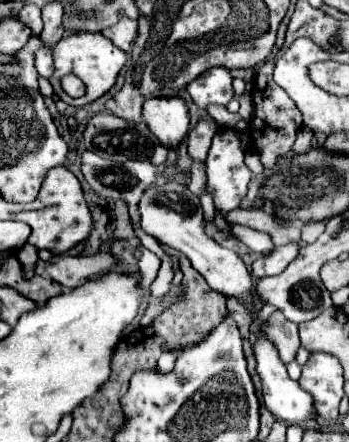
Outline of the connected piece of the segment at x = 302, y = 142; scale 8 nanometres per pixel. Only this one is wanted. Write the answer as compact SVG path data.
M301 127L299 133L297 133L297 141L295 141L295 145L293 145L293 151L295 151L295 153L307 151L307 149L311 147L311 139L313 139L313 131L307 129L307 127Z

